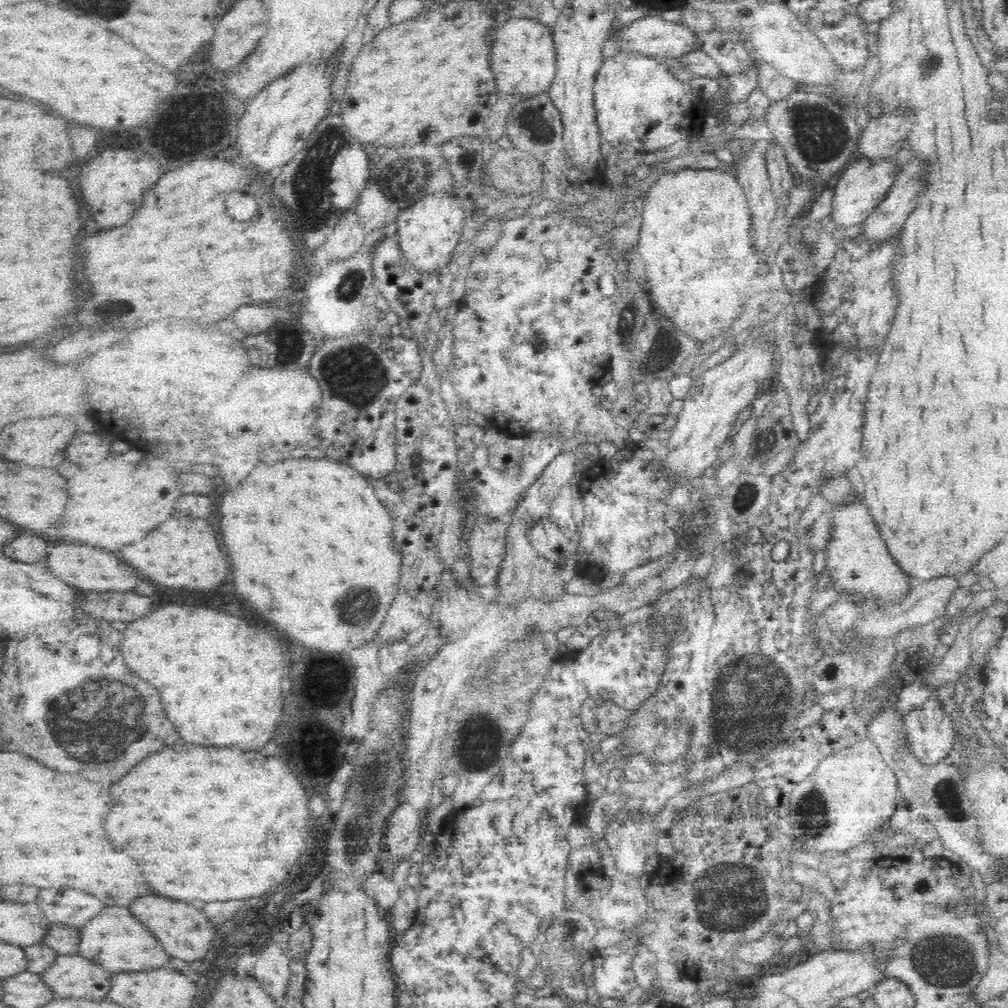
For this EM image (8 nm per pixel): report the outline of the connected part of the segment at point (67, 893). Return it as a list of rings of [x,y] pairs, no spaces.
[[[40,890],[34,901],[50,924],[64,924],[66,927],[82,928],[100,910],[104,910],[102,902],[76,890]]]

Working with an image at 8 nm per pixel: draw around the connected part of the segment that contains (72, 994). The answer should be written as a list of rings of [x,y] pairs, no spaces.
[[[57,955],[41,974],[60,999],[94,998],[104,1000],[112,988],[111,970],[98,966],[82,955]]]

